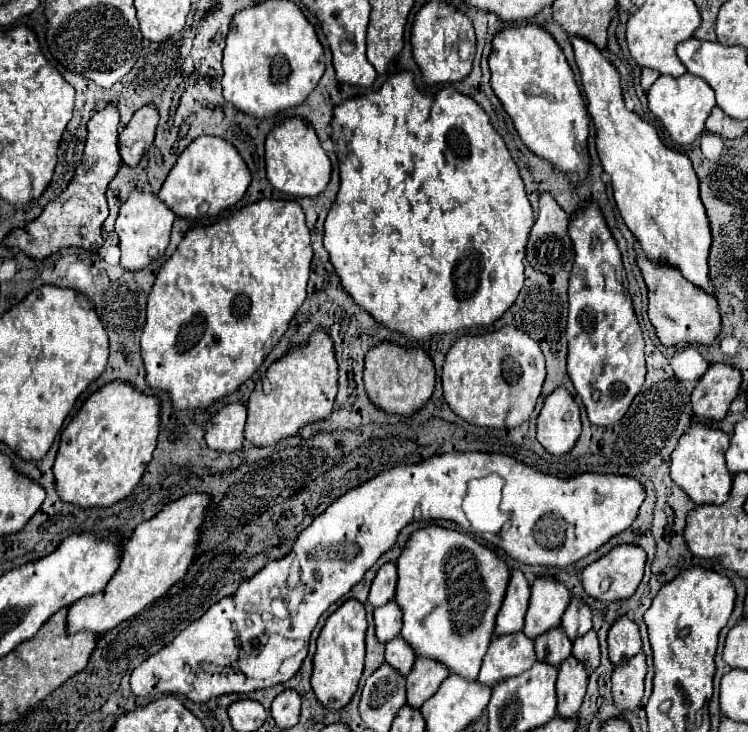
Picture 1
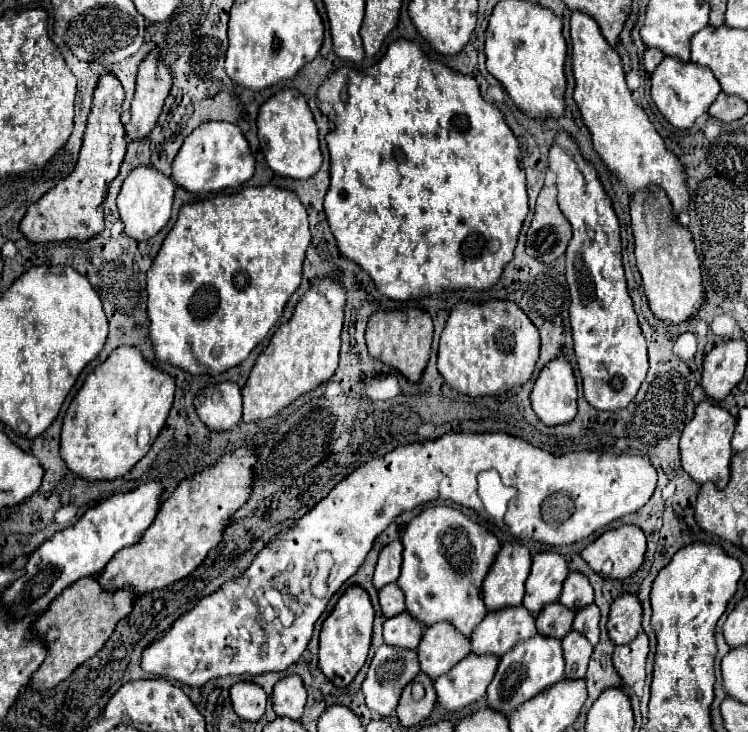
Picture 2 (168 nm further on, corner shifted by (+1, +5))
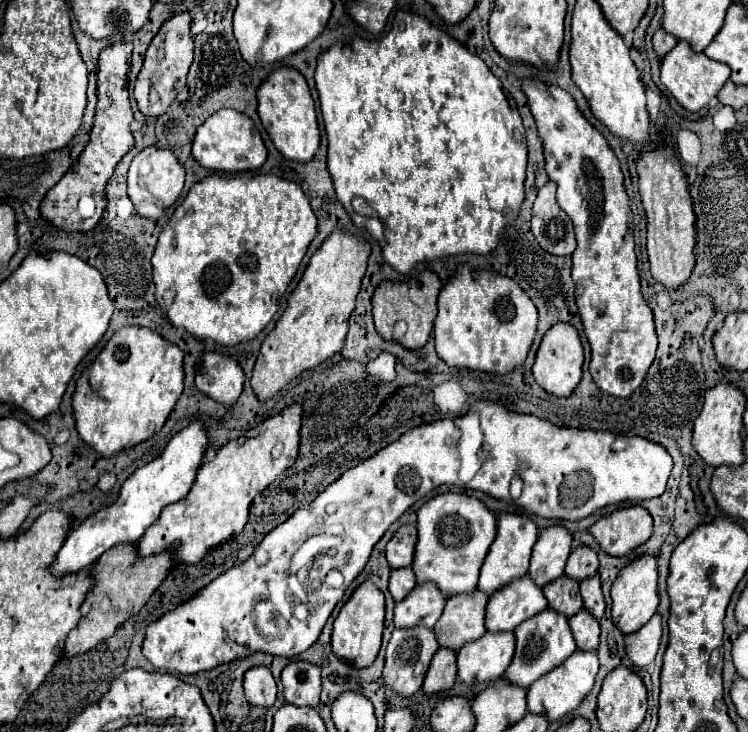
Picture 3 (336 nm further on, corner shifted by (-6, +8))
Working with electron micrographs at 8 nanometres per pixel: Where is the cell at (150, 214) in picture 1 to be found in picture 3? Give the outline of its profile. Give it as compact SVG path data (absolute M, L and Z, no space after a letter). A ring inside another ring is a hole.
M149 146L143 152L139 152L131 162L127 176L127 194L139 216L157 220L171 204L175 204L175 200L183 190L183 182L185 182L185 170L177 162L175 154L171 154L171 150Z

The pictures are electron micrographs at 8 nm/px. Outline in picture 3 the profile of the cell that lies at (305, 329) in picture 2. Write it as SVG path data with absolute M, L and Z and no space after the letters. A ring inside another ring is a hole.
M335 230L315 252L315 256L311 256L301 282L289 296L287 310L279 318L275 330L271 330L263 340L255 362L251 388L259 402L267 402L305 370L319 366L343 350L349 330L349 316L355 308L355 298L367 268L369 252L371 248L365 240Z

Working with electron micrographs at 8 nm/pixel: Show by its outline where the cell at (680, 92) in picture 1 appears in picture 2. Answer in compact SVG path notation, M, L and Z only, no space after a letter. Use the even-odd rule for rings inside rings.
M664 57L662 63L652 73L652 99L660 113L678 129L688 129L692 123L708 111L716 95L720 93L720 83L708 67L696 63L682 63L676 57Z

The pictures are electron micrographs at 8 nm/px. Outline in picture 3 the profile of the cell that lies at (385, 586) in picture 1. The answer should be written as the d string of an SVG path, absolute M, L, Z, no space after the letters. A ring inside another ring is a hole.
M415 524L401 526L395 536L387 544L387 562L391 570L411 566L413 554L415 554L415 544L417 544L417 528Z

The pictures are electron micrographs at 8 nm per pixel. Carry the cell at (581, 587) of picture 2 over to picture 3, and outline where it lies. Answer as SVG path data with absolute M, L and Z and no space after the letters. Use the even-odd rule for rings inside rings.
M579 546L579 548L575 548L571 552L565 576L581 582L581 580L587 580L587 578L595 576L597 568L599 568L597 554L591 548L587 548L587 546Z

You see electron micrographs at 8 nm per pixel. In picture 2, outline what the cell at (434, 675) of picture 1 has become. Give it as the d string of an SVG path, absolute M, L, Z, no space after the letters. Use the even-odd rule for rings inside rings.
M440 621L424 629L422 641L418 645L420 671L436 679L448 673L468 653L472 653L470 641L464 641L464 635L456 633L448 621Z

